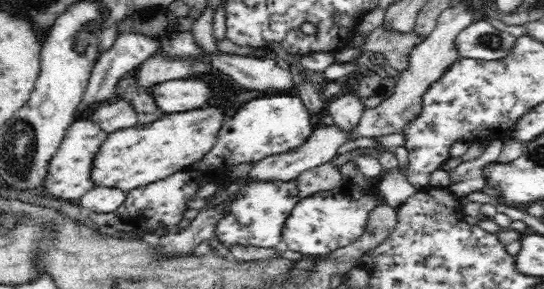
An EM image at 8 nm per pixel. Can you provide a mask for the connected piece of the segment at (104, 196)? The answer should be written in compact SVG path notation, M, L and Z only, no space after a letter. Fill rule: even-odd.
M94 187L80 199L83 214L106 214L118 209L126 201L126 192L106 187Z

